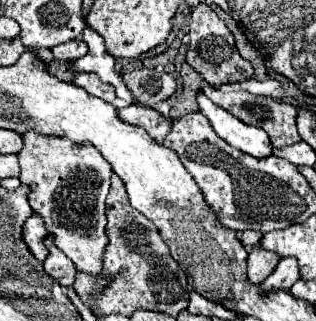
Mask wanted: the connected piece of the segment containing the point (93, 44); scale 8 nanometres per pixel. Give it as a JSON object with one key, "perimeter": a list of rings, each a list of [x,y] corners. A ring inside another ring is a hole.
{"perimeter":[[[86,26],[82,32],[82,40],[88,44],[88,53],[82,59],[72,61],[72,69],[74,71],[94,71],[104,83],[114,85],[116,95],[128,103],[132,103],[130,91],[124,87],[120,75],[114,71],[114,57],[106,51],[104,47],[104,39],[92,31],[93,29]]]}

